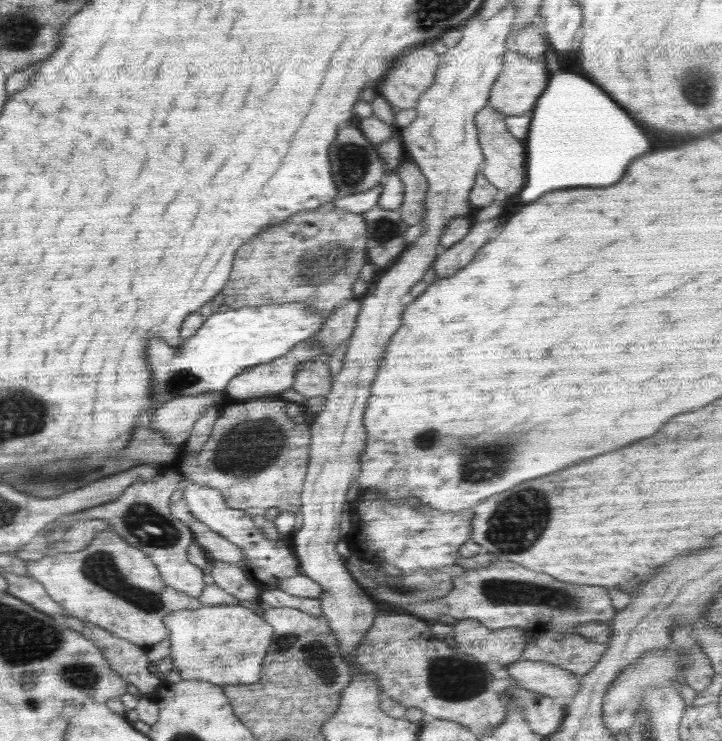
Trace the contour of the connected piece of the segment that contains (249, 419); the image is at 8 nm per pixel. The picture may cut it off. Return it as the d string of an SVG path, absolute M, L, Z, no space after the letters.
M260 397L223 407L200 451L182 452L177 462L179 471L187 482L218 489L230 508L242 510L256 521L270 508L276 508L278 513L301 510L301 494L309 464L311 426L304 419L288 417L286 406L288 401L284 399Z

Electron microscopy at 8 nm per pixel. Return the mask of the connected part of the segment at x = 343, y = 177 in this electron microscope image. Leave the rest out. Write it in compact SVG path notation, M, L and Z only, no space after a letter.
M345 125L338 130L336 140L329 149L329 158L332 179L340 197L370 190L384 181L384 167L376 146L370 143L360 128Z

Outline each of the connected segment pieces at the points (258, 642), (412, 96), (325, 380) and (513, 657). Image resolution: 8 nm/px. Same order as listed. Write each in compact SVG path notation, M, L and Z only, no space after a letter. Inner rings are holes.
M238 603L236 605L201 605L200 608L184 609L173 612L166 616L164 625L170 635L170 656L172 657L173 669L180 671L184 680L207 680L222 686L225 684L252 684L260 680L263 672L263 661L268 647L274 637L273 629L263 617L259 616L250 605Z
M431 46L410 48L387 70L381 95L401 110L415 108L422 93L434 82L438 66L439 54Z
M310 360L310 362L306 362L304 366L298 368L291 388L308 398L314 396L325 397L329 393L332 383L333 378L330 377L328 363L320 360Z
M457 620L453 626L451 641L458 645L461 653L475 657L486 664L489 662L510 665L523 661L526 646L534 639L527 636L524 628L485 628L480 620Z

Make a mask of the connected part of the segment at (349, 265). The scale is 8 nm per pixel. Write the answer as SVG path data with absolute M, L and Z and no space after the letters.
M332 201L312 211L298 212L285 222L250 237L234 253L232 270L221 291L225 307L303 303L329 315L342 300L352 296L358 274L368 260L366 242L363 214L338 210Z

